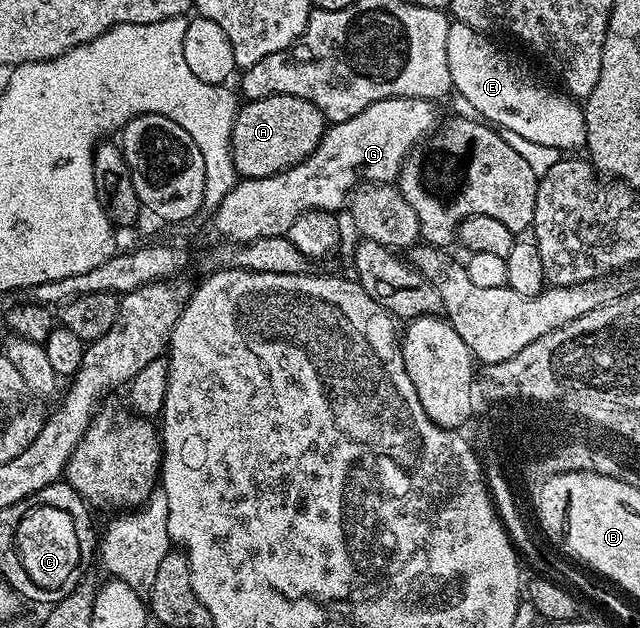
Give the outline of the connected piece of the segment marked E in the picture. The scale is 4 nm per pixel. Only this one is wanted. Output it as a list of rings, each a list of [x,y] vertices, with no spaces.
[[[453,21],[447,31],[447,63],[451,67],[453,89],[461,92],[461,97],[474,109],[474,114],[480,115],[486,122],[503,127],[523,135],[534,143],[555,147],[562,151],[577,151],[585,143],[585,110],[574,98],[564,92],[556,93],[545,85],[533,85],[529,77],[524,77],[503,54],[497,50],[496,40],[490,39],[484,33],[476,33],[467,23]]]

